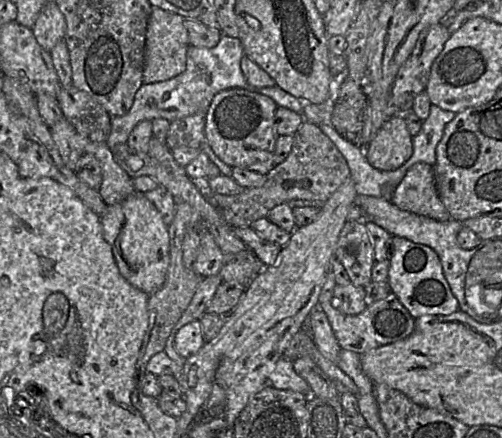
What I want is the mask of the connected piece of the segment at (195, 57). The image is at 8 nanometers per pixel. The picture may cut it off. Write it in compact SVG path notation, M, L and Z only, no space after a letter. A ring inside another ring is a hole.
M222 35L218 44L212 48L190 46L186 53L186 69L179 75L162 82L143 84L136 92L130 110L122 115L112 117L111 131L107 145L112 150L119 144L126 143L135 126L144 120L164 118L169 121L195 114L205 107L214 93L229 88L242 88L270 97L281 107L303 114L305 102L282 90L278 86L254 87L245 79L241 68L241 59L245 56L239 38Z

